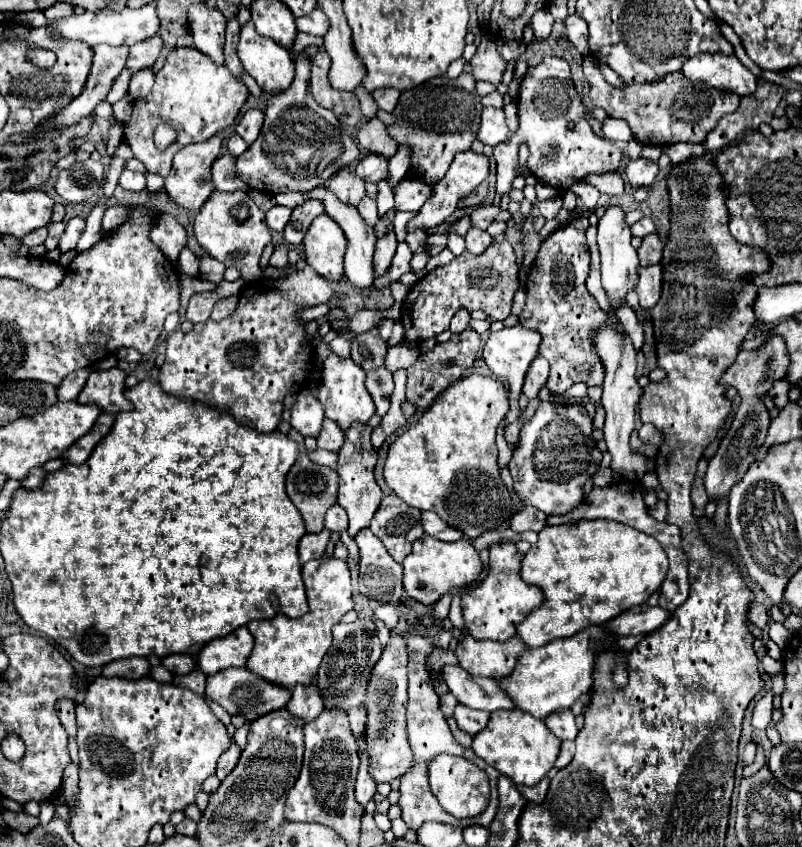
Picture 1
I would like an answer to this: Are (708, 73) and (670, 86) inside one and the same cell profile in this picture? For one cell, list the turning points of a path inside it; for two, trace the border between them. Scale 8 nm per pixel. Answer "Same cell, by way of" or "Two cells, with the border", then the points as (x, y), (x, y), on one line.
Two cells, with the border (681, 71), (685, 79), (691, 80), (693, 83), (703, 83), (707, 87), (717, 88), (724, 92), (733, 92), (741, 97)

